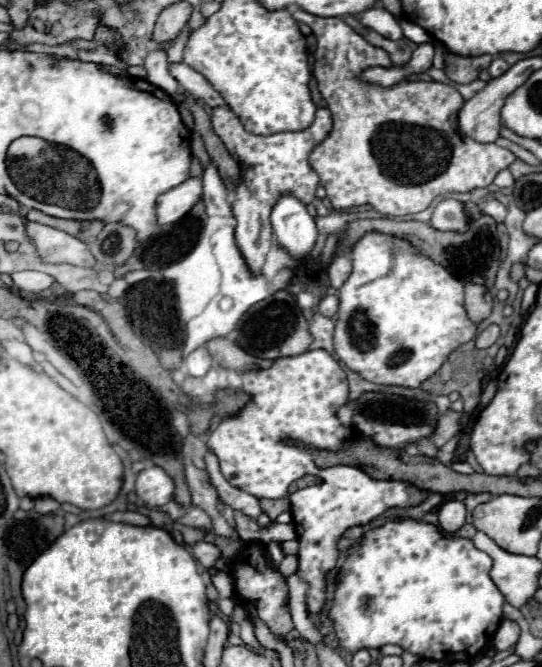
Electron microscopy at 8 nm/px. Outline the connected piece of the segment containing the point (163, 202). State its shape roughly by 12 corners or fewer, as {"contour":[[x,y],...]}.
{"contour":[[188,179],[156,201],[156,223],[180,221],[202,197]]}

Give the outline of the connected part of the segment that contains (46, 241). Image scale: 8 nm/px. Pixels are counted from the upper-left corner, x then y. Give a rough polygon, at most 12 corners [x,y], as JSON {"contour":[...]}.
{"contour":[[24,221],[36,255],[50,265],[92,269],[88,243],[42,223]]}

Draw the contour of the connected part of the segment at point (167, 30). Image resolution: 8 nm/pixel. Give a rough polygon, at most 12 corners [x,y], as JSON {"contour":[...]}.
{"contour":[[168,5],[156,21],[158,43],[174,39],[186,25],[192,5]]}

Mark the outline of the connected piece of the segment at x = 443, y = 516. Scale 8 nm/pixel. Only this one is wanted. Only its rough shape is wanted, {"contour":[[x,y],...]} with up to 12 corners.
{"contour":[[458,499],[442,503],[440,529],[456,533],[466,519],[466,507]]}

